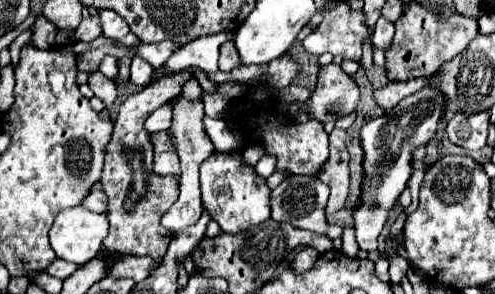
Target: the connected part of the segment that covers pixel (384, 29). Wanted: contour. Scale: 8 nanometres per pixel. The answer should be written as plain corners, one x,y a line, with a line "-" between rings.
379,18
377,24
375,24
373,38
371,38
371,46
373,46
373,50
383,50
383,52
387,52
387,50
391,48
391,44
393,44
393,42
391,42
393,36
395,36
395,28
393,28
393,24
391,24
389,20

